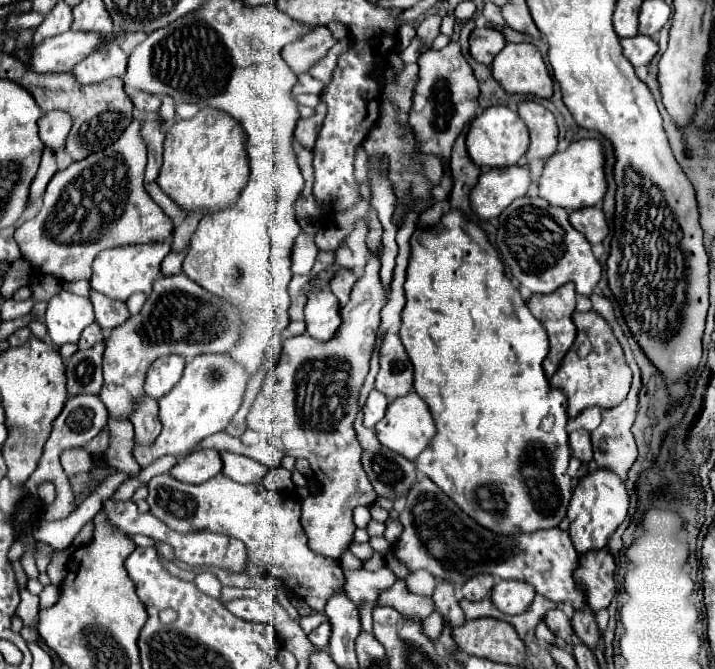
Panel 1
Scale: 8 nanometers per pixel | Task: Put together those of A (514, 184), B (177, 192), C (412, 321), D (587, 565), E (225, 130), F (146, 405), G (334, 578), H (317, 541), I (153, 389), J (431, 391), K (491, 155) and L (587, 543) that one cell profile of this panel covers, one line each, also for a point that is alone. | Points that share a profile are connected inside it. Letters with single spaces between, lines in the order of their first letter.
A
B E
C J
D
F
G
H
I
K
L

